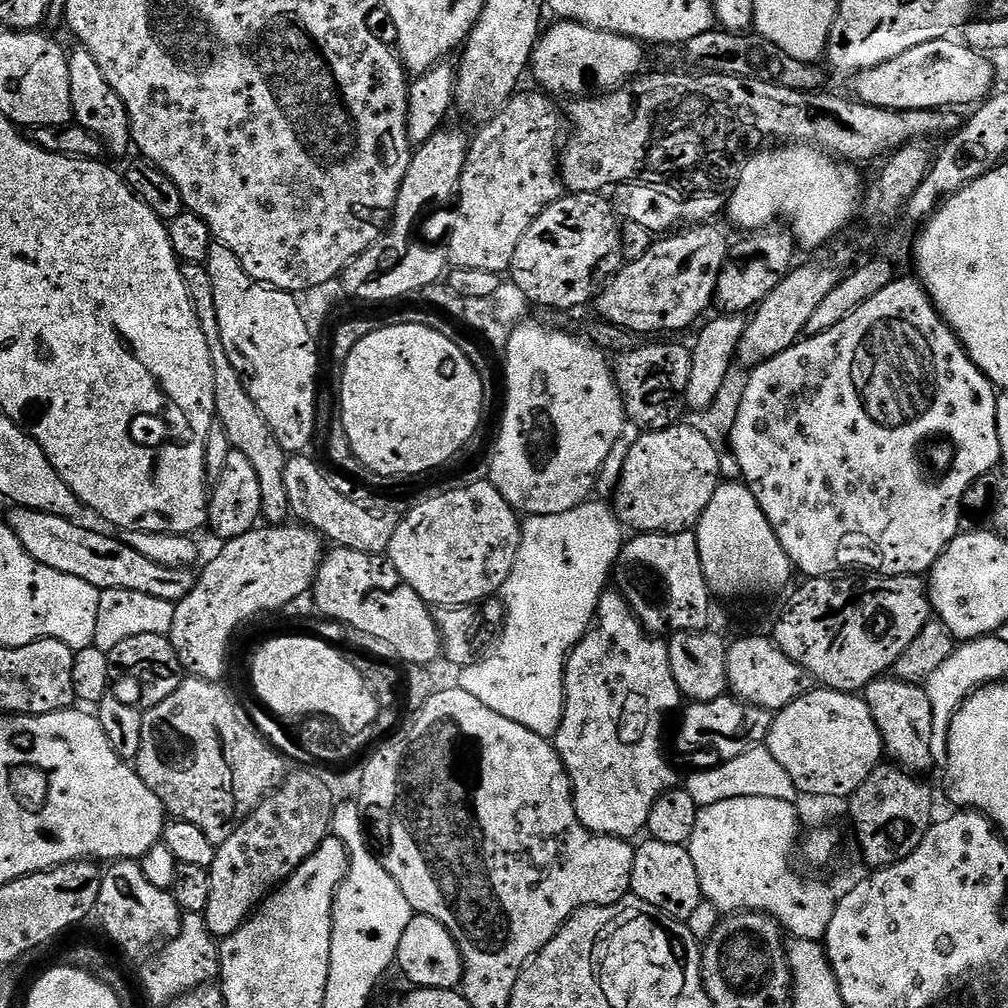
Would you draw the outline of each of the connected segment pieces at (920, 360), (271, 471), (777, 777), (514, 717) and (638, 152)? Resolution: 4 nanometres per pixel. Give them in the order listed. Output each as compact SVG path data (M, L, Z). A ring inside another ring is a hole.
M911 279L892 280L886 290L858 306L858 310L838 322L834 330L801 338L791 348L782 350L782 354L764 360L747 373L748 381L732 420L730 455L738 462L743 483L748 485L754 498L758 498L766 522L770 522L774 534L778 534L782 550L792 559L793 569L797 573L805 572L805 577L832 578L847 573L844 572L847 568L861 568L864 571L861 573L882 576L919 576L931 572L948 543L962 531L962 509L968 487L978 478L989 475L1000 463L998 422L994 418L998 389L968 357L960 339L932 305L923 284L919 279Z
M181 263L180 273L182 282L186 282L186 294L192 296L192 305L198 322L202 326L202 334L206 334L206 346L210 346L210 362L214 366L215 419L222 422L222 426L226 430L226 438L230 438L232 443L233 452L243 454L254 466L255 473L258 474L258 483L262 490L261 517L272 526L283 524L290 516L286 498L286 478L284 477L284 467L288 456L282 450L278 438L274 438L274 434L270 430L266 418L262 418L258 406L254 406L254 398L250 398L250 394L244 389L244 380L238 374L238 370L234 370L234 366L222 346L214 306L214 286L210 282L207 267L202 264Z
M765 745L752 748L738 758L725 760L718 767L692 773L684 782L685 791L696 805L705 808L731 798L758 797L773 798L778 801L797 803L800 793L791 781L790 774L770 754Z
M602 500L584 501L578 506L574 506L574 510L566 510L566 514L542 514L541 516L527 517L520 525L518 558L514 558L514 566L510 570L510 578L506 578L502 589L504 627L503 631L501 631L500 639L495 645L494 651L485 655L483 660L476 661L469 668L459 669L458 676L460 676L460 680L458 680L458 687L466 690L466 694L474 694L474 698L478 698L478 702L482 702L482 706L494 710L494 714L502 714L502 718L508 718L510 722L516 722L518 726L524 726L526 730L530 730L539 736L555 737L564 713L564 663L568 661L568 654L572 651L574 645L592 627L596 619L596 607L600 601L600 596L609 587L610 577L613 575L616 566L616 559L620 556L620 551L624 549L625 543L626 529L624 525L616 517L615 511Z
M650 72L629 80L613 92L576 98L569 103L572 105L568 112L566 108L566 116L572 119L572 141L563 145L558 156L558 175L569 193L600 194L615 185L635 181L644 164L644 155L650 152L648 125L652 112L664 100L672 100L686 90L710 104L715 98L732 98L732 92L716 92L716 73L704 72L694 77L676 72Z

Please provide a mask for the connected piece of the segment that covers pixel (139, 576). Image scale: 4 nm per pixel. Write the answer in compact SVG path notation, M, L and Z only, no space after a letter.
M13 507L11 511L6 523L18 542L22 542L26 554L42 562L42 566L58 570L58 574L82 578L82 582L90 582L90 586L101 590L138 591L139 594L173 602L186 598L196 585L197 573L192 568L167 568L158 562L150 562L146 554L130 550L128 544L108 532L96 533L83 529L75 519L54 513L24 507Z

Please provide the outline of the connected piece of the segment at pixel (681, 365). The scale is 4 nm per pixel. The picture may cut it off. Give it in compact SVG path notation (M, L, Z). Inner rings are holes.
M648 344L621 355L614 364L616 385L624 397L624 415L644 432L672 427L686 412L686 390L692 373L692 354L680 344Z

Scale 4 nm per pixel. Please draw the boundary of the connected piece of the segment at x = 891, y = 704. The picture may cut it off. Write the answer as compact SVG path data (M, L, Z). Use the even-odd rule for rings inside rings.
M881 678L863 689L862 695L870 706L870 714L874 714L878 734L882 734L887 759L913 774L924 774L927 768L931 769L930 734L934 734L934 718L930 714L927 687L895 678Z

